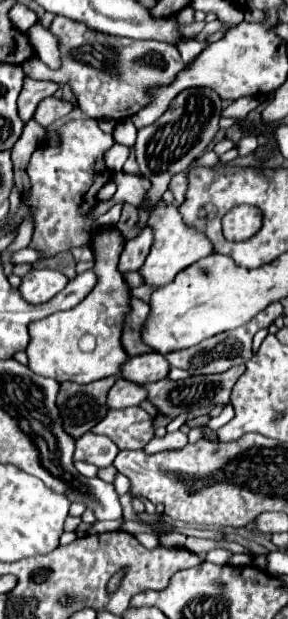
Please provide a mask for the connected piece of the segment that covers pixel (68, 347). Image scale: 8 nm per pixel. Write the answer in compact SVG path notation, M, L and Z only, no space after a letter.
M111 227L97 233L93 239L95 267L103 267L103 277L97 279L93 291L73 309L57 311L29 325L29 369L41 377L55 377L59 383L93 383L111 375L121 375L121 365L129 359L121 345L125 315L131 311L131 289L117 271L119 253L123 249L121 233Z

